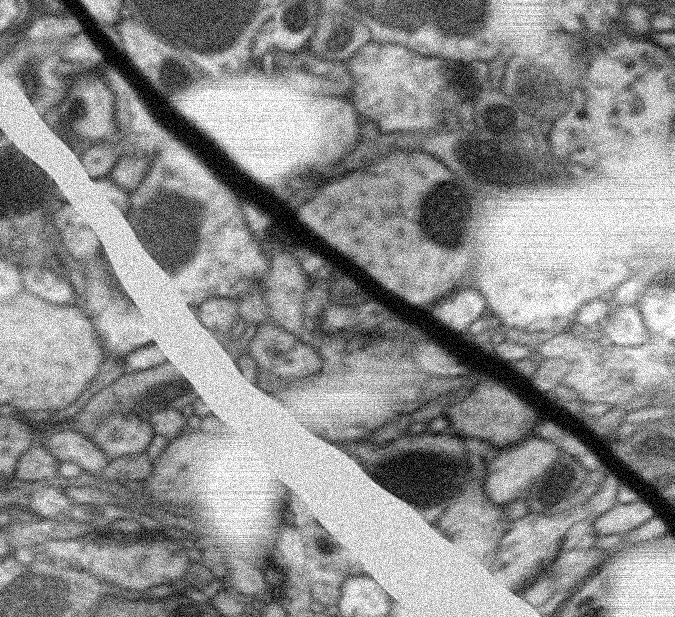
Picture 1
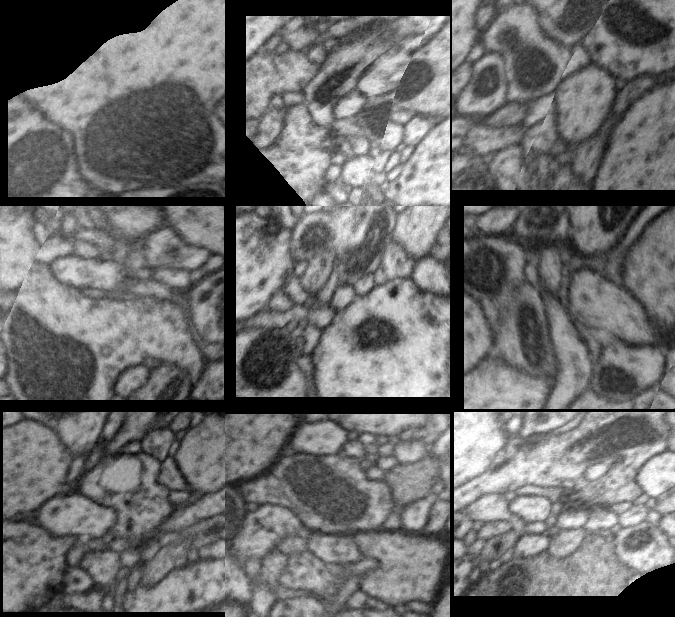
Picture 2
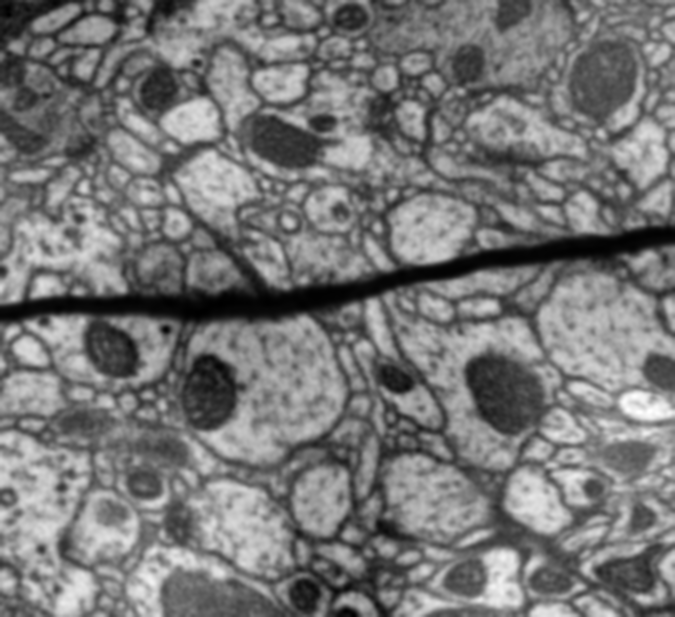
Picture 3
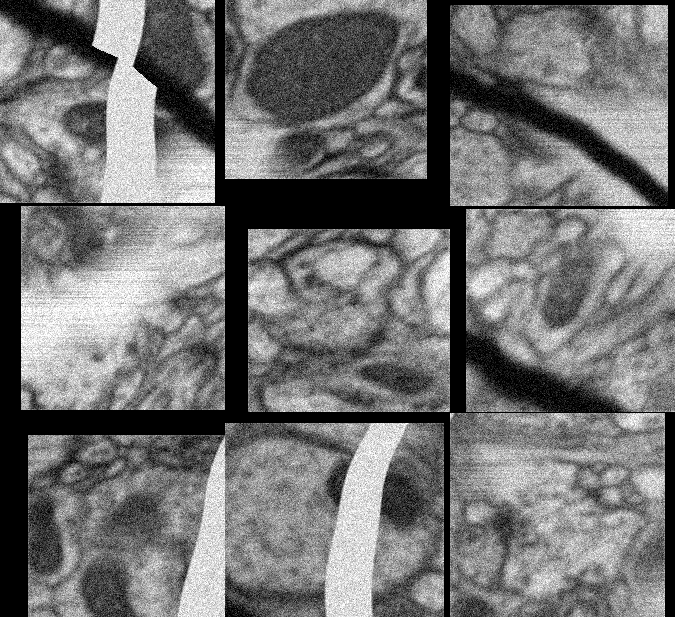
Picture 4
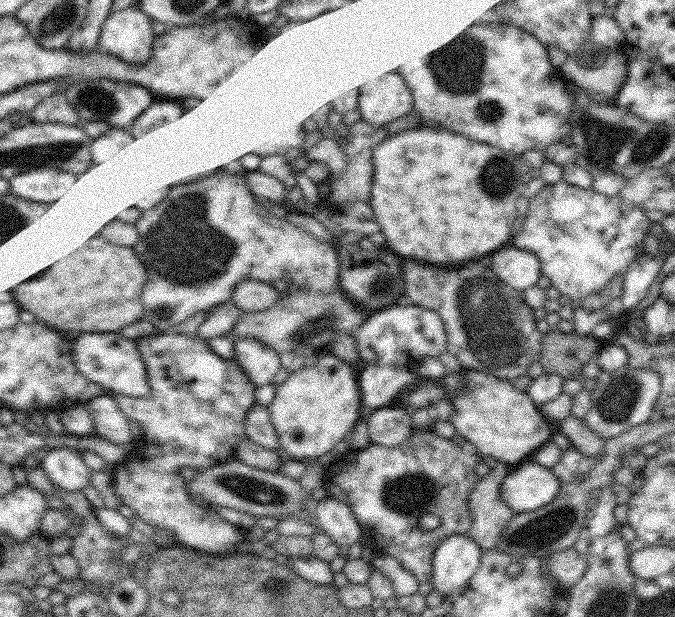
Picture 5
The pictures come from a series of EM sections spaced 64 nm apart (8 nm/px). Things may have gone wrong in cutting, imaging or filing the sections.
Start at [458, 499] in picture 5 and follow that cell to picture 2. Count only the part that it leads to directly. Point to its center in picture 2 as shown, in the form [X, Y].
[626, 431]

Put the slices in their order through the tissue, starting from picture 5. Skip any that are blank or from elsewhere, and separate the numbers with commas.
5, 4, 2, 3, 1

